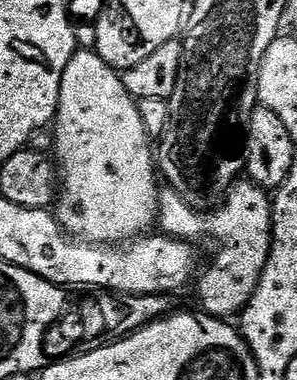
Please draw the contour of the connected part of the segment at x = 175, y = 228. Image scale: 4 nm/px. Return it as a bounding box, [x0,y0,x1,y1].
[159,183,273,319]

